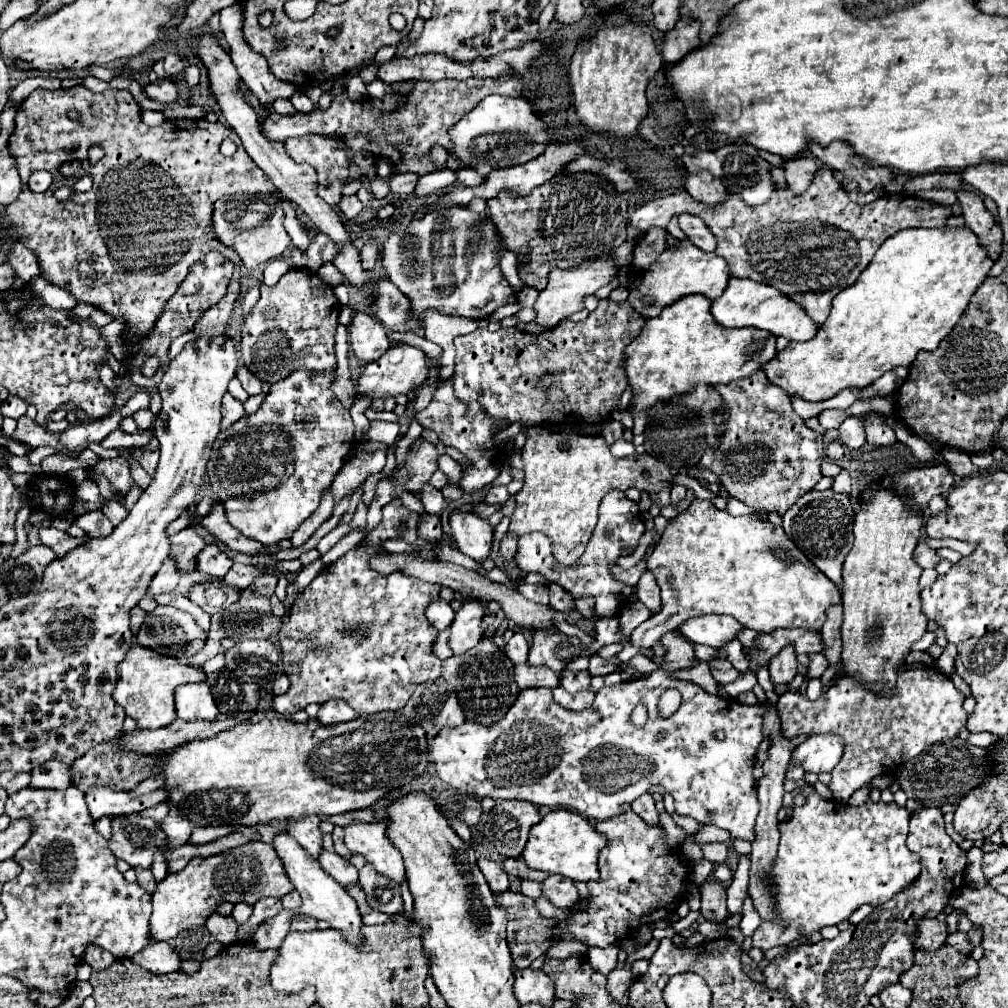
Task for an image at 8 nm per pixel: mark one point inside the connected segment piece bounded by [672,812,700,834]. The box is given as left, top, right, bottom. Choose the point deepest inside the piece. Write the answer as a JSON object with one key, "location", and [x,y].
{"location":[686,822]}

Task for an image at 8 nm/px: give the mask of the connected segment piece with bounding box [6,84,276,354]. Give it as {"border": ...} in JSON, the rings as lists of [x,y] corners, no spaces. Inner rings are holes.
{"border":[[[82,84],[58,90],[34,90],[18,108],[16,128],[9,138],[8,148],[16,160],[18,174],[22,178],[22,192],[14,204],[6,208],[8,218],[20,238],[20,242],[32,250],[40,264],[40,276],[54,286],[66,288],[78,302],[86,302],[106,312],[114,320],[124,320],[124,346],[128,352],[136,352],[140,342],[154,330],[162,308],[172,298],[174,288],[186,278],[188,268],[222,244],[210,236],[210,212],[214,200],[236,192],[274,192],[270,178],[250,160],[242,148],[238,134],[224,124],[210,124],[206,120],[168,120],[164,126],[150,128],[140,120],[140,106],[128,90],[104,90],[100,94],[90,92]],[[76,110],[80,120],[70,120],[68,112]],[[224,138],[236,142],[238,150],[232,158],[220,154],[220,142]],[[76,144],[74,150],[68,146]],[[100,146],[104,158],[98,164],[88,162],[88,174],[94,180],[90,192],[72,196],[66,202],[58,202],[52,194],[58,186],[74,186],[80,176],[62,178],[58,166],[64,160],[80,158],[88,160],[88,150]],[[36,170],[48,170],[54,174],[52,186],[36,194],[28,188],[28,178]]]}

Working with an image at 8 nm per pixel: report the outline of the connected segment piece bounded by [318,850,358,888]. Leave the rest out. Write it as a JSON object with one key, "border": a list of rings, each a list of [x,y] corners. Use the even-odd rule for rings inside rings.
{"border":[[[322,850],[322,856],[318,858],[318,862],[320,862],[322,870],[328,872],[342,888],[346,888],[348,884],[356,884],[358,882],[358,870],[348,860],[338,856],[336,852]]]}

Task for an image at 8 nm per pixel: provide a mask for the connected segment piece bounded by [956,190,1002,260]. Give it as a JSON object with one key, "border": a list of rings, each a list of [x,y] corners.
{"border":[[[958,190],[956,198],[958,198],[958,204],[962,206],[964,224],[970,226],[970,230],[978,234],[982,244],[986,244],[990,256],[994,256],[994,260],[996,260],[998,254],[1002,252],[1002,246],[1000,246],[1002,230],[996,224],[994,216],[986,210],[982,196],[978,196],[976,192],[970,192],[970,190]]]}

